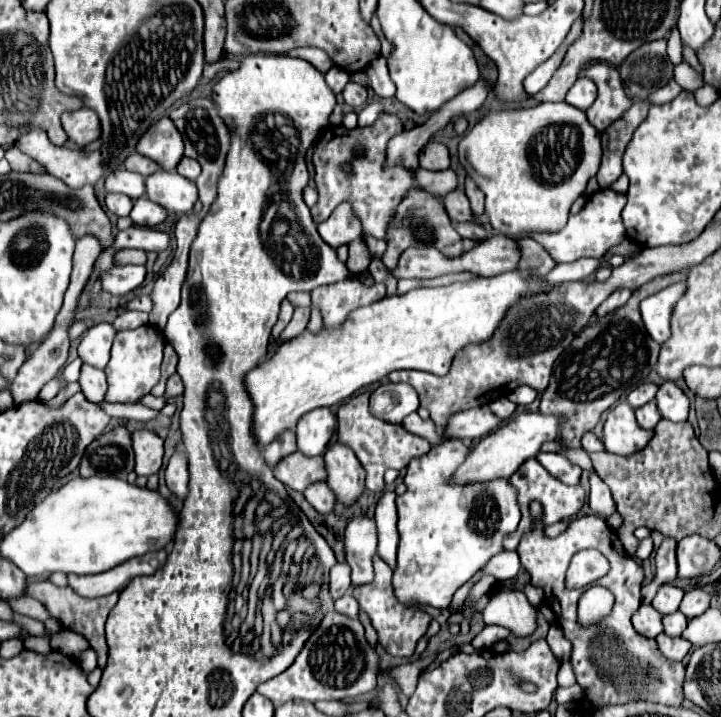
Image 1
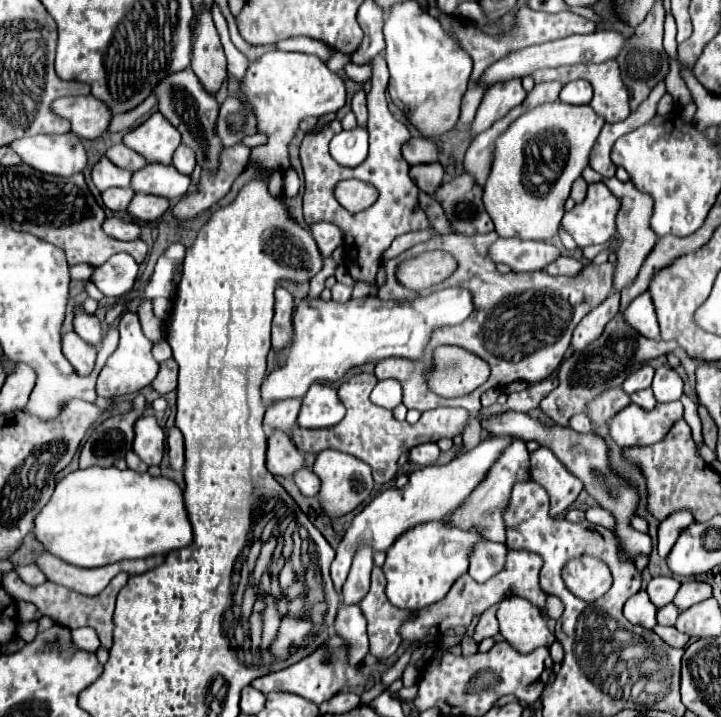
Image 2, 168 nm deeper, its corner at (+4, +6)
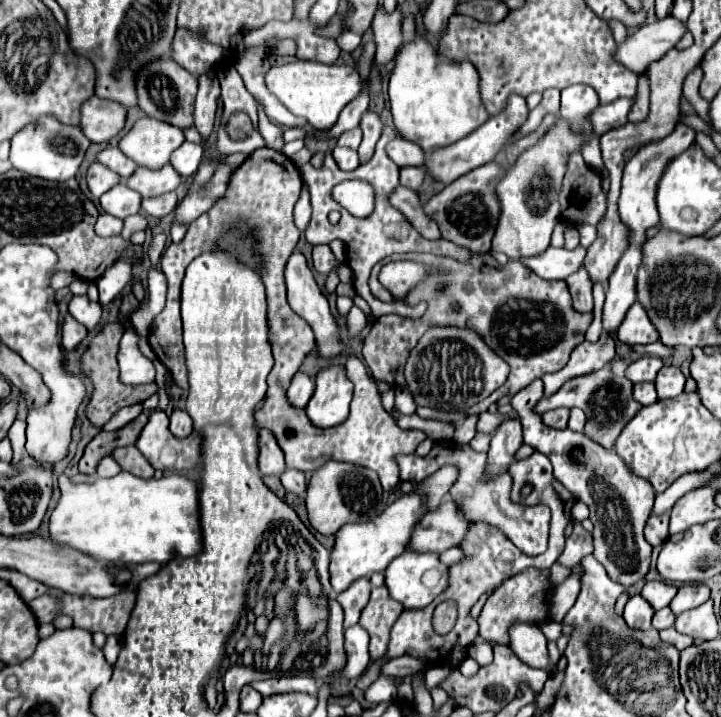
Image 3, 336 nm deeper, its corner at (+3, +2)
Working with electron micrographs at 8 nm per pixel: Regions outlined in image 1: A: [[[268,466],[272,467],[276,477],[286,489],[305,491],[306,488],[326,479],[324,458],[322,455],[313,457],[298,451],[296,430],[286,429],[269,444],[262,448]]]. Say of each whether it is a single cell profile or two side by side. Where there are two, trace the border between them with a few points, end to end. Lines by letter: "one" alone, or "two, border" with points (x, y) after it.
A: two, border (297, 451), (294, 450), (287, 453), (272, 467)

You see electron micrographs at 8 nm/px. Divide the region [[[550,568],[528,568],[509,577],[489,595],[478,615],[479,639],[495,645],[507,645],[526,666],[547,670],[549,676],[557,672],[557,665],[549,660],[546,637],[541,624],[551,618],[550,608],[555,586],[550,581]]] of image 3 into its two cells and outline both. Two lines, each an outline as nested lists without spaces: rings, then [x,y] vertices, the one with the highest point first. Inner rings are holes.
[[[528,568],[509,577],[489,595],[478,615],[479,639],[495,645],[509,646],[509,628],[515,623],[541,626],[551,618],[550,608],[555,586],[550,581],[550,568]]]
[[[515,623],[509,628],[509,646],[526,666],[547,670],[549,676],[557,672],[557,665],[549,660],[546,637],[541,626]]]

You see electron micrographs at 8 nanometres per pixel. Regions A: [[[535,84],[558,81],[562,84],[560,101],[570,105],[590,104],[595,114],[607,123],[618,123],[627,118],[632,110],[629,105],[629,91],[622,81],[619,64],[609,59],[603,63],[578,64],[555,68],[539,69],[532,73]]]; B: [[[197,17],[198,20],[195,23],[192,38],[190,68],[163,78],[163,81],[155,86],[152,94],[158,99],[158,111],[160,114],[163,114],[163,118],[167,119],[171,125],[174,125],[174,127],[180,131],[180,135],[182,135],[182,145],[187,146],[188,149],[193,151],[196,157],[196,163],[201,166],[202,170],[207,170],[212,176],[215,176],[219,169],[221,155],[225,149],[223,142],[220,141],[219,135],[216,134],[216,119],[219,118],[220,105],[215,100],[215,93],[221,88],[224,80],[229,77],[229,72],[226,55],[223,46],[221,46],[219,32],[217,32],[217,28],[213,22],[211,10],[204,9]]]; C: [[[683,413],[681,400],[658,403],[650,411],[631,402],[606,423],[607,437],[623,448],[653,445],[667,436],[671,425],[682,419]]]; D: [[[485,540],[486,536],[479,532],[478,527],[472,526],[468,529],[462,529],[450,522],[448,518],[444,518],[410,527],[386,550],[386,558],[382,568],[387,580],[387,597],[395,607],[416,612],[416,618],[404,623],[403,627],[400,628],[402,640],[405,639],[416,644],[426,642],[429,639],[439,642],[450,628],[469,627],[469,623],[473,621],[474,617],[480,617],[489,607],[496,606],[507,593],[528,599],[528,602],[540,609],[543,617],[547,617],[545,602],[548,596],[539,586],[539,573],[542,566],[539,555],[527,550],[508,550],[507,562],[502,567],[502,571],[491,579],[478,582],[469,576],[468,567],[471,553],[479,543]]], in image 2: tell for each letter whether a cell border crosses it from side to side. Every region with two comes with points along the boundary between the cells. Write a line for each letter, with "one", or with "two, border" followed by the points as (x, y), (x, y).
A: two, border (562, 86), (573, 79), (585, 79), (592, 89), (590, 104)
B: two, border (190, 67), (199, 82), (214, 96)
C: one
D: two, border (467, 574), (462, 574), (439, 600), (415, 611)

